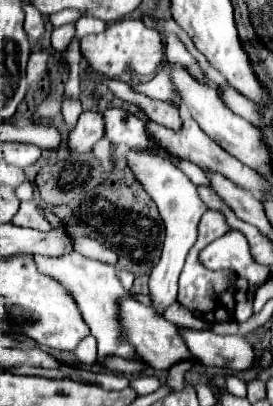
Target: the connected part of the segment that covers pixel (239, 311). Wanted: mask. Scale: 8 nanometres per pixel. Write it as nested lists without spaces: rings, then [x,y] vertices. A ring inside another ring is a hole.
[[[254,292],[248,294],[246,302],[238,302],[234,309],[234,320],[236,322],[247,321],[253,315]]]

